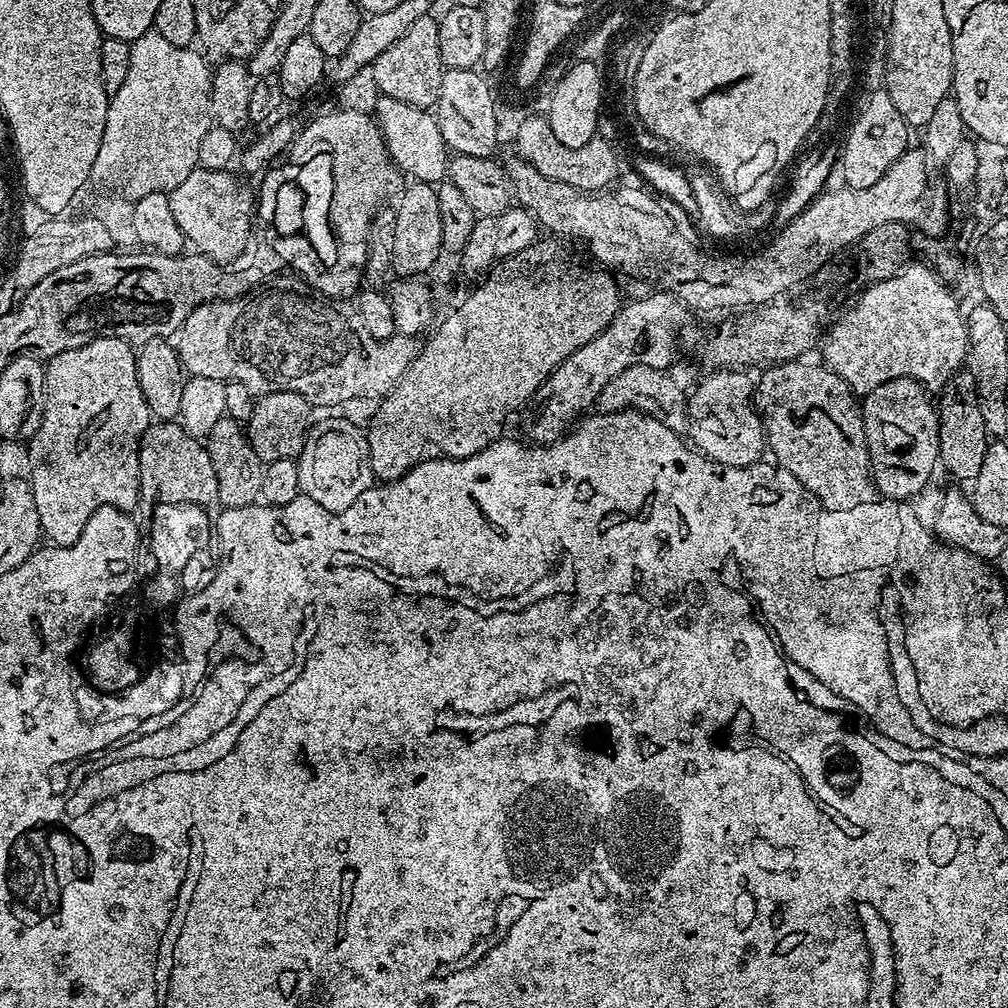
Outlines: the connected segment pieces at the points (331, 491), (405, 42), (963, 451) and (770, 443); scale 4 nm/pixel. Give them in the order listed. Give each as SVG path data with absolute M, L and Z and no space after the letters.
M332 416L329 420L317 419L313 423L296 465L301 493L331 512L346 510L358 494L374 484L365 429L340 416Z
M432 14L417 18L410 25L410 30L406 30L406 34L402 34L394 46L378 54L376 61L370 65L372 80L377 88L375 91L379 95L398 98L398 102L429 110L435 109L438 102L445 71L440 45L440 21Z
M961 370L946 381L939 389L938 415L940 418L940 441L938 461L941 469L945 468L958 480L970 482L978 478L978 470L982 466L982 458L988 449L990 435L984 428L982 413L978 408L976 380L971 371Z
M797 358L787 362L777 362L765 367L764 372L754 384L754 403L756 411L762 414L766 444L773 452L775 463L790 470L806 490L816 495L820 493L824 503L832 507L851 507L859 500L866 500L877 494L876 483L872 481L872 463L868 457L866 434L864 433L864 414L861 401L852 387L837 372L823 363L803 364Z

